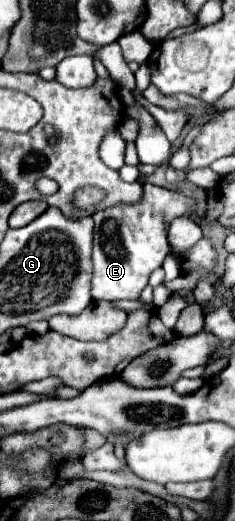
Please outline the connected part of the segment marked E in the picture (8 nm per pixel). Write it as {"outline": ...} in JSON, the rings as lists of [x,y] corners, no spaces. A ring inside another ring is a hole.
{"outline":[[[145,184],[143,200],[137,204],[117,204],[93,214],[93,280],[91,296],[95,300],[137,300],[141,290],[147,286],[149,276],[159,268],[171,246],[167,240],[165,222],[171,222],[177,216],[197,218],[197,202],[193,198],[181,196],[167,188]]]}

